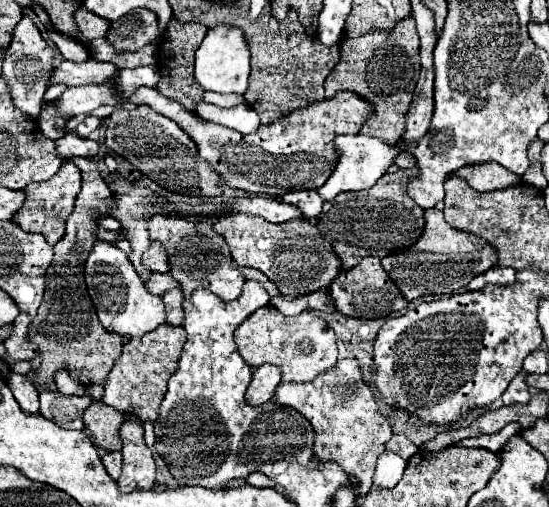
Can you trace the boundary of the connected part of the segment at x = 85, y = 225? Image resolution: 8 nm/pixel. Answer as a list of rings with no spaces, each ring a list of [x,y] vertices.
[[[73,158],[71,162],[75,162],[83,174],[83,188],[75,200],[75,210],[67,218],[65,238],[61,238],[61,242],[57,242],[55,246],[55,258],[45,274],[47,290],[37,310],[37,316],[29,324],[29,336],[27,336],[27,340],[39,348],[41,364],[35,370],[35,382],[39,386],[47,386],[51,380],[55,380],[55,374],[61,368],[67,368],[69,376],[81,382],[83,386],[91,384],[103,386],[111,366],[123,354],[125,346],[123,336],[103,330],[101,322],[97,320],[95,306],[87,294],[83,278],[85,260],[89,256],[93,242],[97,240],[97,236],[93,234],[97,228],[95,222],[99,216],[107,214],[105,210],[109,210],[109,206],[113,206],[109,194],[111,190],[107,188],[105,180],[97,170],[97,164],[91,158]]]

